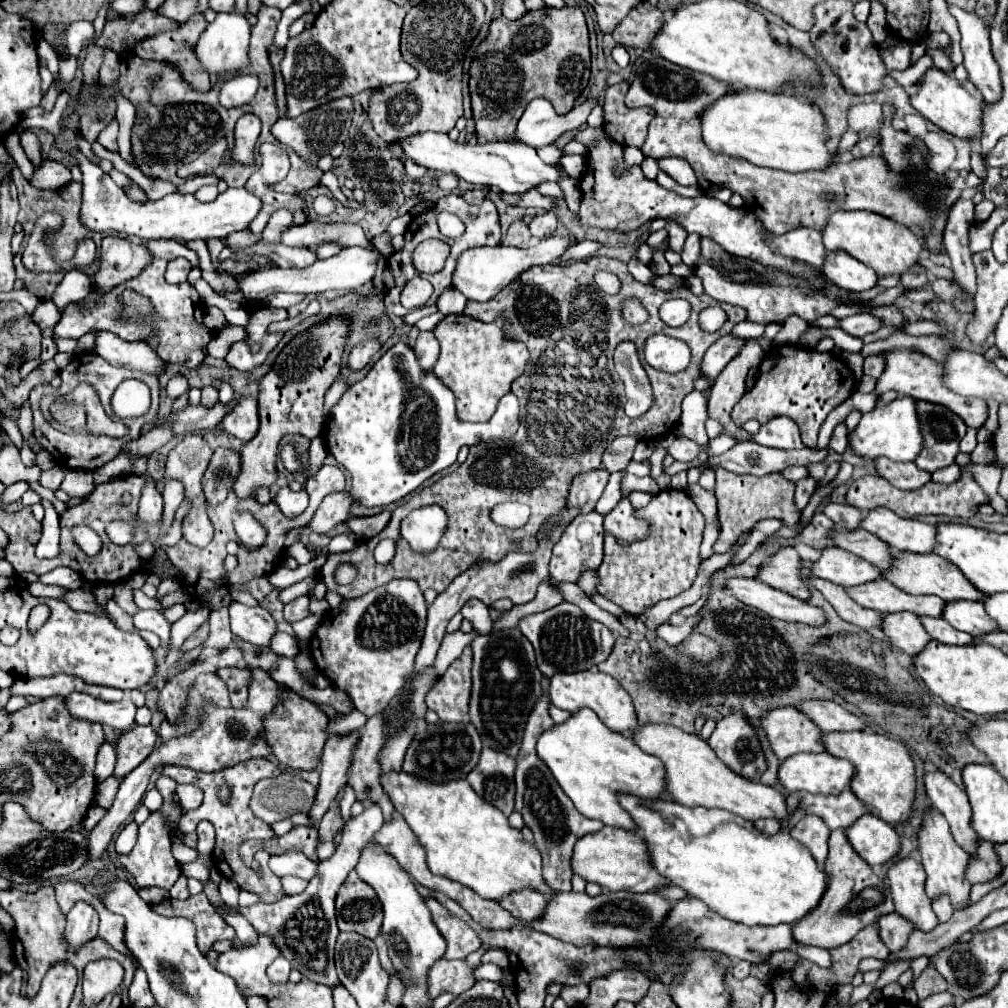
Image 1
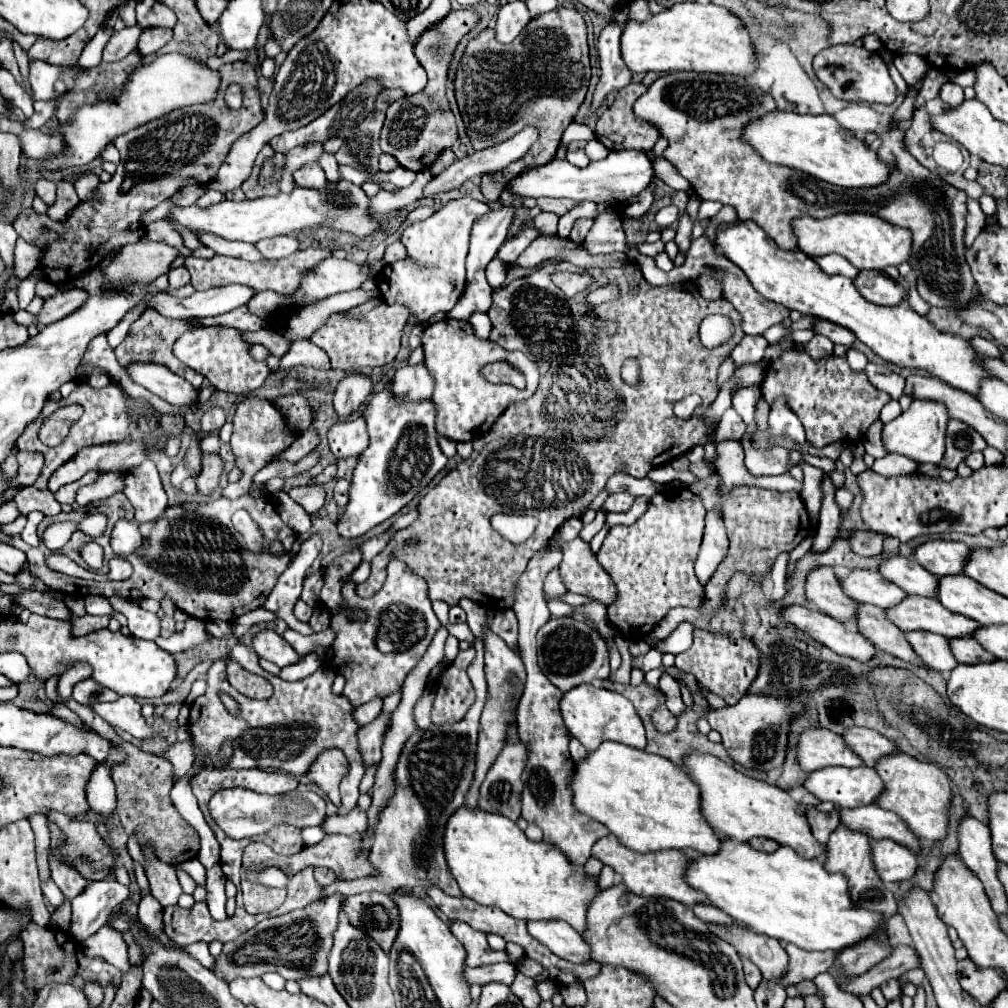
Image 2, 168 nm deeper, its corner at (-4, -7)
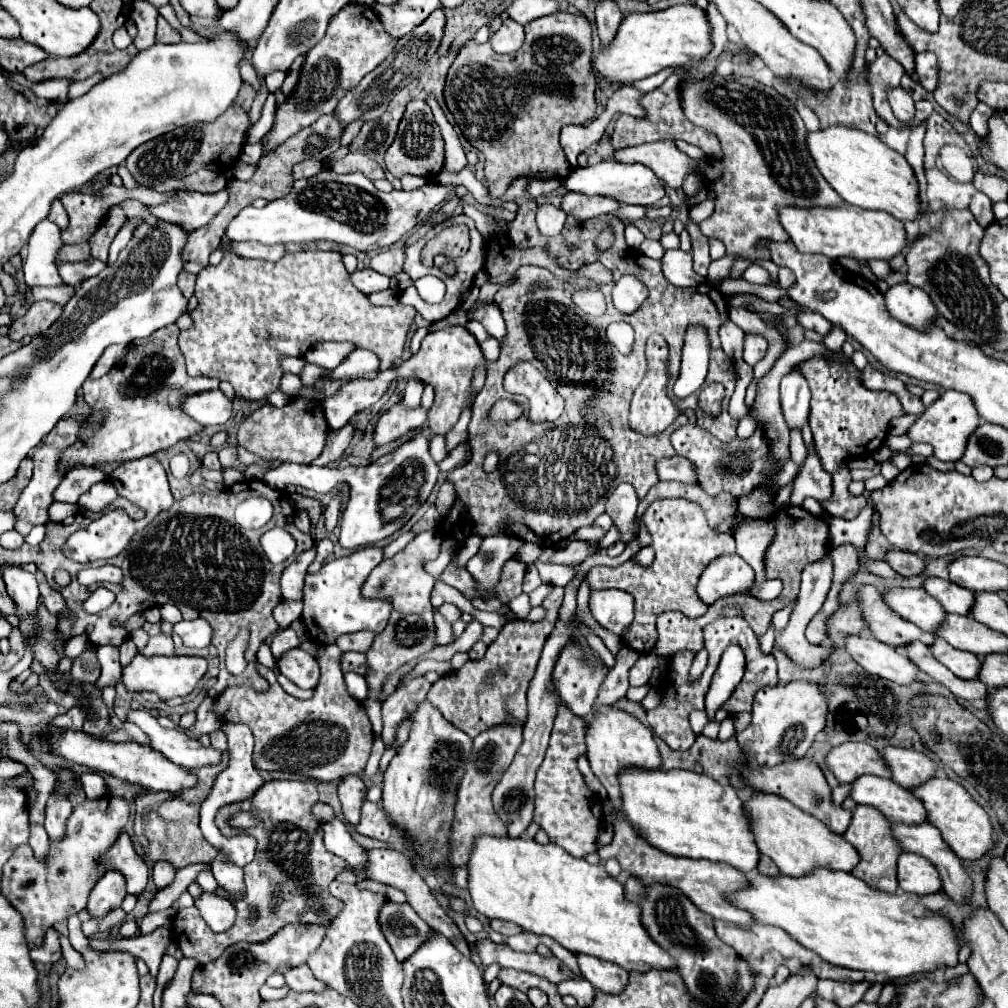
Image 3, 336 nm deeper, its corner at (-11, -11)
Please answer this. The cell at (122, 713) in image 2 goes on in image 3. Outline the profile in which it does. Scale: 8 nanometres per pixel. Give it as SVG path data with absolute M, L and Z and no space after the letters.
M144 709L130 711L128 721L140 725L140 729L150 735L152 747L156 751L164 753L170 761L176 761L186 769L218 765L222 761L222 751L214 749L212 745L204 747L198 739L190 739L180 731L170 731L160 727L158 721Z

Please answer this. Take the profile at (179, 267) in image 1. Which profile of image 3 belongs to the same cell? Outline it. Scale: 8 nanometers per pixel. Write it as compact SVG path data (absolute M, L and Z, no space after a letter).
M182 271L180 277L178 277L178 287L182 291L182 295L186 299L190 299L194 295L194 283L196 283L196 275L188 273L188 271Z

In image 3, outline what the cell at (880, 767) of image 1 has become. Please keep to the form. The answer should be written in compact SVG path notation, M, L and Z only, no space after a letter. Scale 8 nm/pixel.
M936 777L936 779L930 779L928 783L916 787L912 793L924 803L924 807L928 811L928 821L940 829L944 841L948 841L948 845L960 859L976 861L976 859L986 857L994 849L996 837L994 837L994 829L992 829L988 813L984 811L984 807L980 807L972 799L972 795L960 783L956 783L948 777L944 777L944 779Z

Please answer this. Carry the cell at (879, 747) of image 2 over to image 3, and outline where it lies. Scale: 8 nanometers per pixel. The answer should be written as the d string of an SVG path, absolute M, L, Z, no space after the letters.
M886 747L886 749L882 749L882 755L892 769L892 779L910 791L916 785L936 777L938 765L920 751Z

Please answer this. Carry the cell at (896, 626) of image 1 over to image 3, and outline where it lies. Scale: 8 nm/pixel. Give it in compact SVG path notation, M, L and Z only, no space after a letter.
M936 637L930 651L940 663L944 663L960 679L976 679L976 673L980 673L980 657L952 649L952 645L948 645L940 637Z

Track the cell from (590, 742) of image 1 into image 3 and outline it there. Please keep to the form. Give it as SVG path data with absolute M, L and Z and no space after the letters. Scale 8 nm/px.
M626 769L620 773L620 789L622 789L622 809L614 811L618 819L630 823L638 835L650 845L676 855L676 857L692 857L692 859L708 859L736 867L742 873L750 873L756 869L760 861L760 849L756 847L752 821L744 813L744 801L738 797L736 789L730 785L720 785L718 781L682 769Z

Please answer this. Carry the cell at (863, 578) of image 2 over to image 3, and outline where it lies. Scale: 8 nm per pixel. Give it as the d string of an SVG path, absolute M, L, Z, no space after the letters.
M892 589L884 591L884 599L898 615L932 635L936 635L948 615L946 609L942 609L942 605L924 589Z

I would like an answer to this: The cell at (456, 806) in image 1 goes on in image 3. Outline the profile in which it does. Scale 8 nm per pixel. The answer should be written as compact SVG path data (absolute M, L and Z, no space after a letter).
M478 837L476 847L468 863L468 891L476 911L488 919L504 919L520 925L524 931L548 935L564 949L578 955L592 955L602 961L612 961L626 971L674 971L676 961L652 941L640 921L640 905L626 901L624 885L616 881L604 865L590 865L584 859L576 859L554 843L540 845L534 839L524 837Z

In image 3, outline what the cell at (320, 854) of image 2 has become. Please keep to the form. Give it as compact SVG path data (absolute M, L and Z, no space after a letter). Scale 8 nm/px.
M372 849L368 851L368 879L396 887L400 891L406 893L408 903L412 905L412 909L438 933L442 933L444 937L448 937L448 941L452 941L452 945L456 945L456 949L460 949L460 953L464 953L466 957L470 957L470 945L464 939L464 935L460 933L460 929L456 927L456 923L448 917L448 913L442 909L442 905L436 901L434 893L428 889L428 885L424 883L424 879L418 875L416 869L412 869L412 863L408 861L408 857L404 853L392 851L392 849Z

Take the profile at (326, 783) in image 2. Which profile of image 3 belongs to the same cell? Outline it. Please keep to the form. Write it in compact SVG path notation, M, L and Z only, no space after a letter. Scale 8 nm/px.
M348 775L338 785L338 797L342 801L342 811L348 823L358 825L360 807L366 799L366 785L358 775Z

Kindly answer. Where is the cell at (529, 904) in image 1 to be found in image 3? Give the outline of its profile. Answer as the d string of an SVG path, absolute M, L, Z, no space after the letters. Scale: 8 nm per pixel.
M576 955L576 959L584 979L590 981L592 987L598 991L620 995L624 991L624 985L628 985L628 971L624 971L622 967L590 955Z

